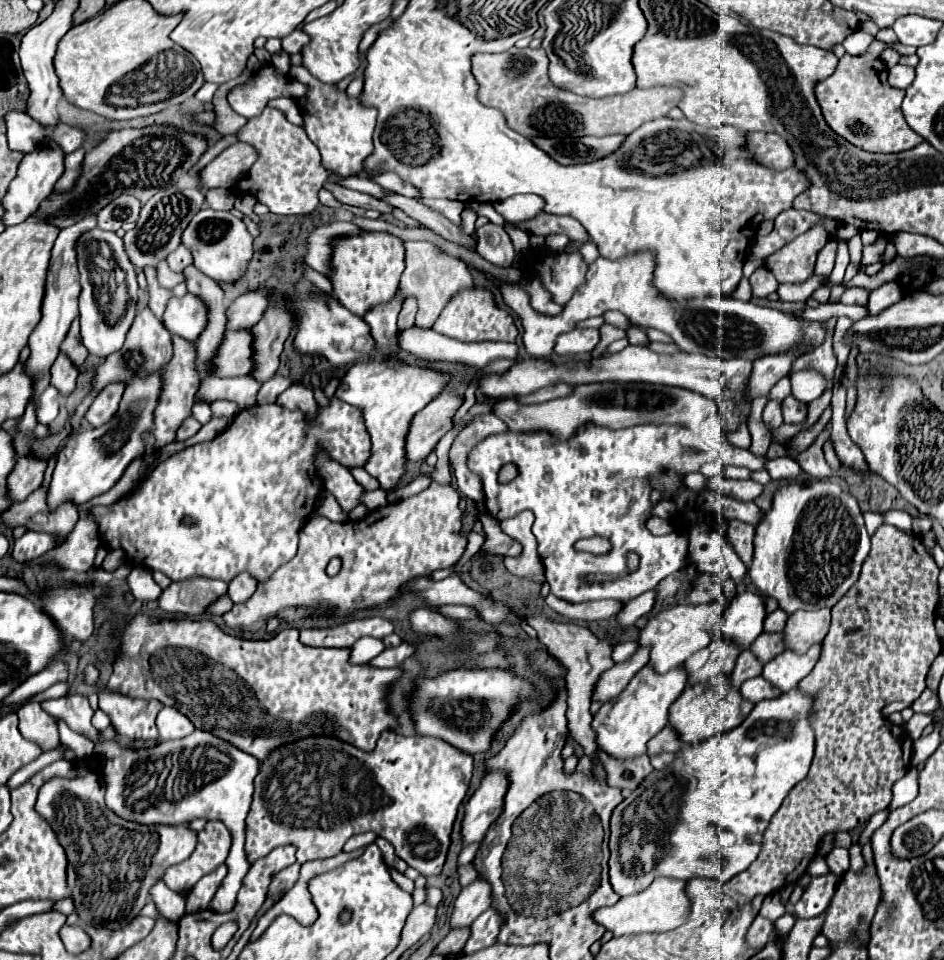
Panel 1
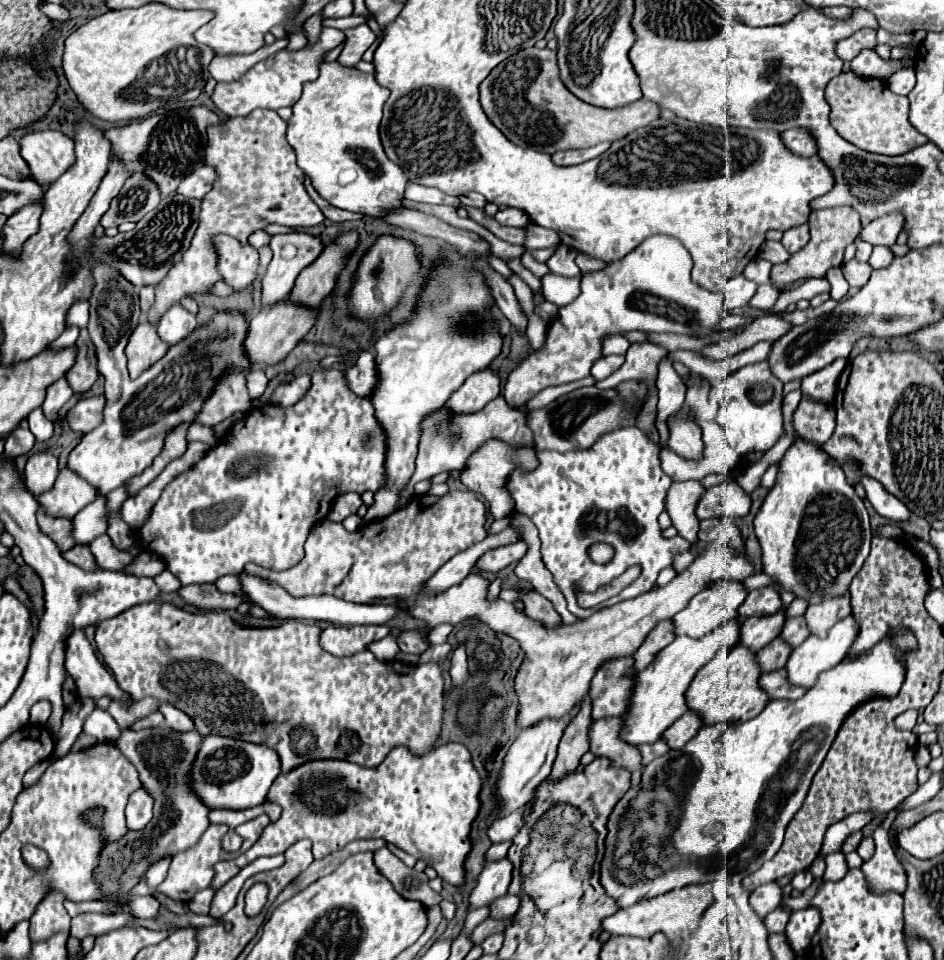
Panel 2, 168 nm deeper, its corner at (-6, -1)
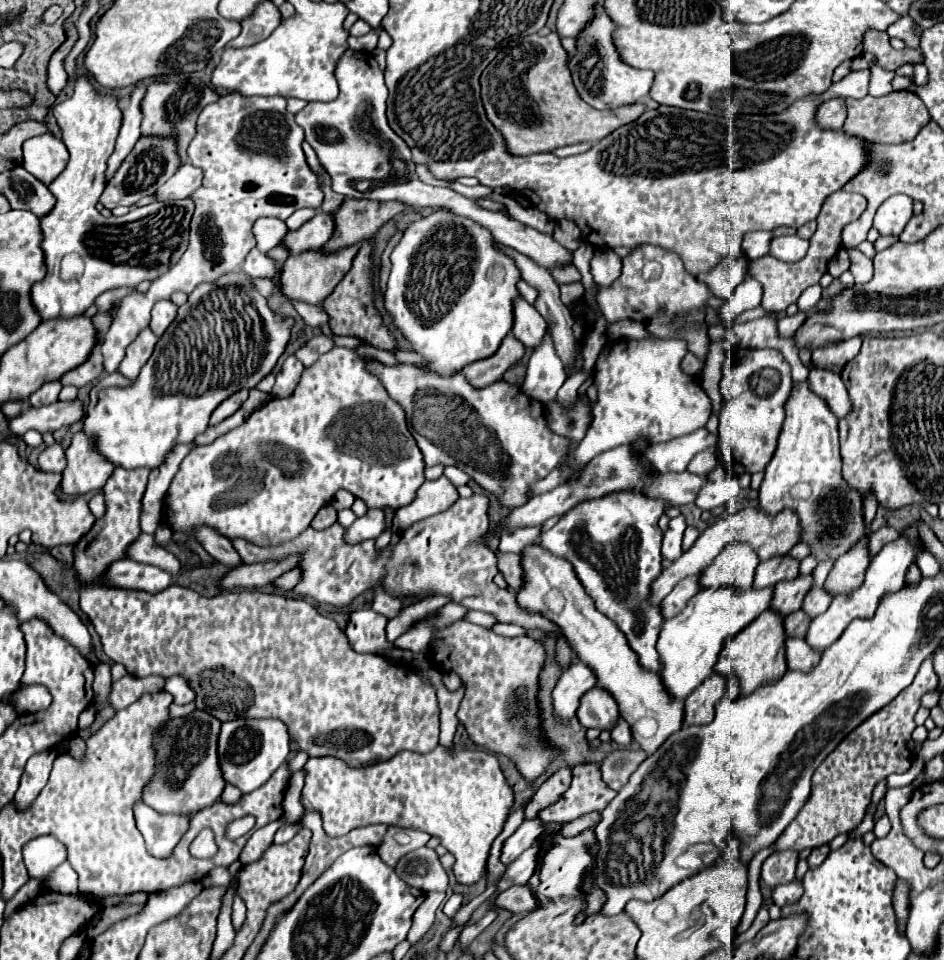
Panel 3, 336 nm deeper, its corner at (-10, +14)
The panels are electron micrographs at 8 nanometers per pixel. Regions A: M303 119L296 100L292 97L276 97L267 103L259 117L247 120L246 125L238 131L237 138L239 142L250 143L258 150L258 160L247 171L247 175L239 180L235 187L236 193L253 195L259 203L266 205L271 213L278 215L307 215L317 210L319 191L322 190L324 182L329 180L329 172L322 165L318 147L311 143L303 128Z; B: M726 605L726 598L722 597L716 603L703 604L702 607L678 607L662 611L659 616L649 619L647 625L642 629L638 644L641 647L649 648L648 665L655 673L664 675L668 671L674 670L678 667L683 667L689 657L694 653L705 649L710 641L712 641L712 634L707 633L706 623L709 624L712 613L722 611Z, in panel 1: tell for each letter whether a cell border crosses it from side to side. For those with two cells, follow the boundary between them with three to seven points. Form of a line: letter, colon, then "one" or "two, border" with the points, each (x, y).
A: two, border (267, 106), (279, 108), (291, 122), (302, 126)
B: one

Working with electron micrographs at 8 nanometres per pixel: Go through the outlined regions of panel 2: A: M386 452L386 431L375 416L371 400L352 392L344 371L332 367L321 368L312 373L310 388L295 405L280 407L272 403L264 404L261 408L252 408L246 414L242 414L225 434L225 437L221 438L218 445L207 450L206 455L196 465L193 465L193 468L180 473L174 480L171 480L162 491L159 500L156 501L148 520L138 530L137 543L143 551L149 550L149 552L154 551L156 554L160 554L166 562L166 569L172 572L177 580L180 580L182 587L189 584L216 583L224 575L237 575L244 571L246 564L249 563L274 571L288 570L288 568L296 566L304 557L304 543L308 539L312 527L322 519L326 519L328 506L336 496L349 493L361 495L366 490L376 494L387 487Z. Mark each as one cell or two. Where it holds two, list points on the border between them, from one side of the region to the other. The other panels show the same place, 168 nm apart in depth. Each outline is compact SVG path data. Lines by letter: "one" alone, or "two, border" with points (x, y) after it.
A: one

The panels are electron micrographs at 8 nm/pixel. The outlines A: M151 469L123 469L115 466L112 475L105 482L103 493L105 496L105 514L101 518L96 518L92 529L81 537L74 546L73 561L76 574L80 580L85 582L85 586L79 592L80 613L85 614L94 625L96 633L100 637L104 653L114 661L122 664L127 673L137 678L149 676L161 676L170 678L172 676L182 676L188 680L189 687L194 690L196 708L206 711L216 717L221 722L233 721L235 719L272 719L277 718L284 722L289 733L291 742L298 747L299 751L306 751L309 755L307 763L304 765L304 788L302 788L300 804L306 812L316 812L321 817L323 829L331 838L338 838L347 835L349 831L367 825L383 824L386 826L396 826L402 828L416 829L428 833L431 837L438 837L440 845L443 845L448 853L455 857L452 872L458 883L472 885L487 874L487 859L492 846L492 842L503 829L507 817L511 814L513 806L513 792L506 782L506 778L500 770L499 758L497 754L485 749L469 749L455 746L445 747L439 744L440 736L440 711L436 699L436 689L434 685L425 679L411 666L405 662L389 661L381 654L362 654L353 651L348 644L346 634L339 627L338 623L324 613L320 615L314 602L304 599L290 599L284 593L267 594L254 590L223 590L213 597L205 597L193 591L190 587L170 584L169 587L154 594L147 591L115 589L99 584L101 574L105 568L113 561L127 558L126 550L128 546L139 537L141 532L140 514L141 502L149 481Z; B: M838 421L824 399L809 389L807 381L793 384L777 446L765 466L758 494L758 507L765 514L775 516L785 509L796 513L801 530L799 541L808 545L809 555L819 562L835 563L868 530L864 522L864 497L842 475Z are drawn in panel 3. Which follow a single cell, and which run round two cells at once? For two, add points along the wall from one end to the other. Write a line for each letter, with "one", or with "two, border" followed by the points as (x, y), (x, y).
A: two, border (439, 744), (428, 752), (404, 749), (386, 759), (354, 767), (337, 756), (309, 757)
B: one

